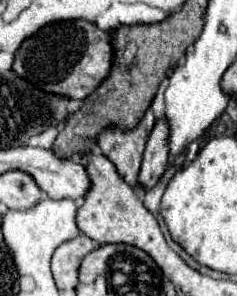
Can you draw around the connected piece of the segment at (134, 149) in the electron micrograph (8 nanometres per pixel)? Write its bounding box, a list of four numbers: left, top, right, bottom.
[98,109,156,187]

